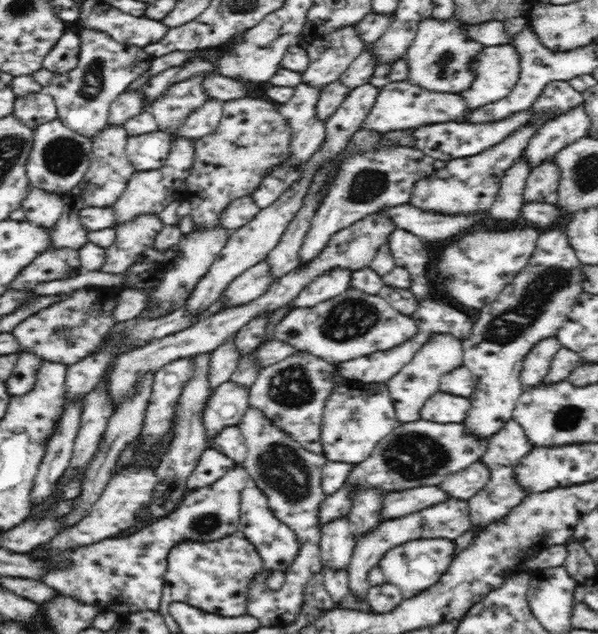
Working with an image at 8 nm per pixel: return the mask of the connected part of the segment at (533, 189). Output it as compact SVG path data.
M554 156L546 158L540 166L536 166L530 171L523 194L525 202L556 204L560 173L553 158Z

